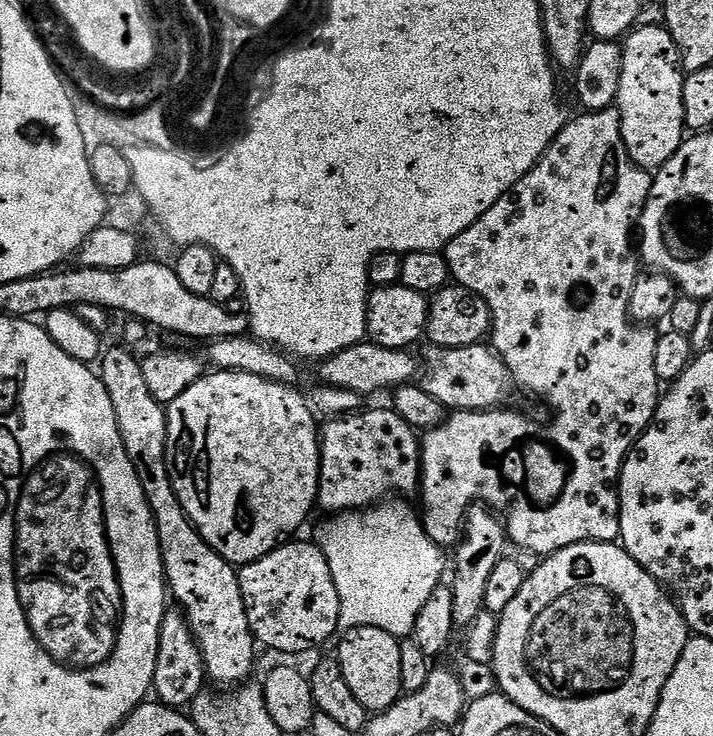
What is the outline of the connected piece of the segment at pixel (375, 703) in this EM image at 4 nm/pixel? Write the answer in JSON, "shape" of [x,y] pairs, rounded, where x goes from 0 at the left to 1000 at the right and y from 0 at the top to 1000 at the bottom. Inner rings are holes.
{"shape":[[[525,851],[491,853],[481,860],[482,871],[477,875],[477,909],[485,921],[485,932],[491,932],[491,943],[518,969],[539,967],[561,950],[567,940],[564,932],[564,889],[562,871],[557,865],[541,861],[541,856],[530,856]]]}

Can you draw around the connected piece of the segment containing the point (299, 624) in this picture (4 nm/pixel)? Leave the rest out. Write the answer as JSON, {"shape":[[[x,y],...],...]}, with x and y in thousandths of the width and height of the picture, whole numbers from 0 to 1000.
{"shape":[[[394,738],[391,745],[373,753],[366,761],[356,762],[355,766],[341,768],[334,777],[353,863],[369,879],[372,875],[387,886],[432,886],[436,880],[457,874],[477,853],[474,796],[468,796],[468,785],[463,780],[463,769],[457,764],[454,749],[442,738],[410,738]]]}

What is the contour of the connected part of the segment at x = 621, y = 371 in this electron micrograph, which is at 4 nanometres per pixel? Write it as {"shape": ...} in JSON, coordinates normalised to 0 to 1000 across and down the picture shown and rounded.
{"shape":[[[864,145],[843,152],[819,152],[804,156],[791,175],[774,189],[774,196],[760,209],[760,215],[734,239],[725,250],[710,262],[665,307],[659,307],[642,323],[637,323],[623,338],[628,352],[628,368],[633,379],[644,390],[658,391],[682,412],[690,428],[687,467],[693,477],[707,489],[715,503],[719,518],[752,538],[764,538],[780,553],[780,571],[770,576],[756,576],[752,571],[739,571],[729,560],[714,557],[686,557],[683,560],[634,560],[623,575],[602,587],[593,588],[589,605],[589,660],[586,674],[595,678],[592,711],[597,726],[610,739],[628,747],[647,732],[651,704],[656,692],[669,682],[691,693],[712,690],[710,716],[714,735],[741,750],[753,750],[753,757],[767,758],[791,745],[806,739],[857,739],[870,731],[870,640],[882,611],[895,601],[895,595],[912,577],[926,550],[928,518],[917,503],[917,470],[921,452],[913,444],[888,438],[881,427],[884,394],[895,374],[895,342],[889,336],[889,311],[898,303],[898,292],[909,273],[914,257],[916,235],[907,228],[898,228],[886,219],[872,193],[872,166],[870,151]]]}

